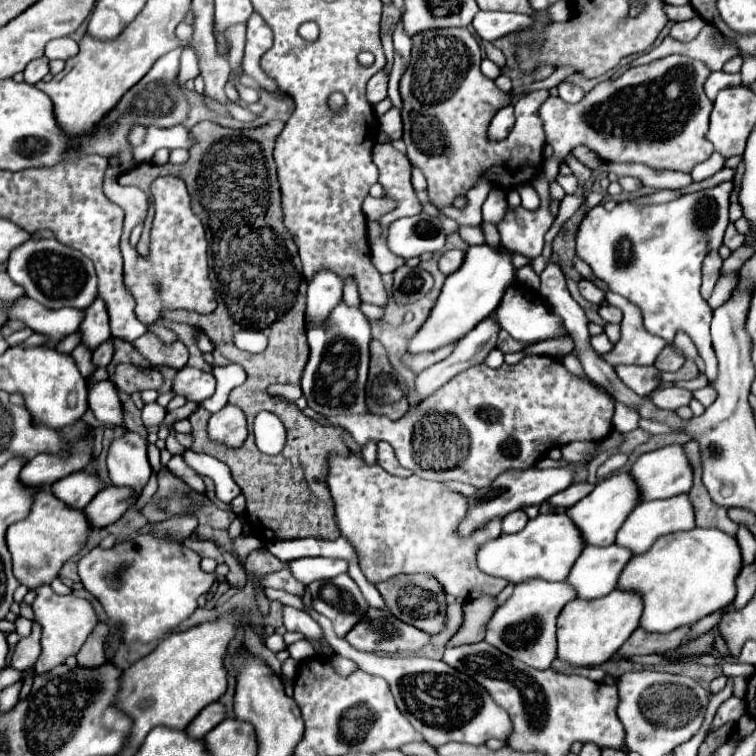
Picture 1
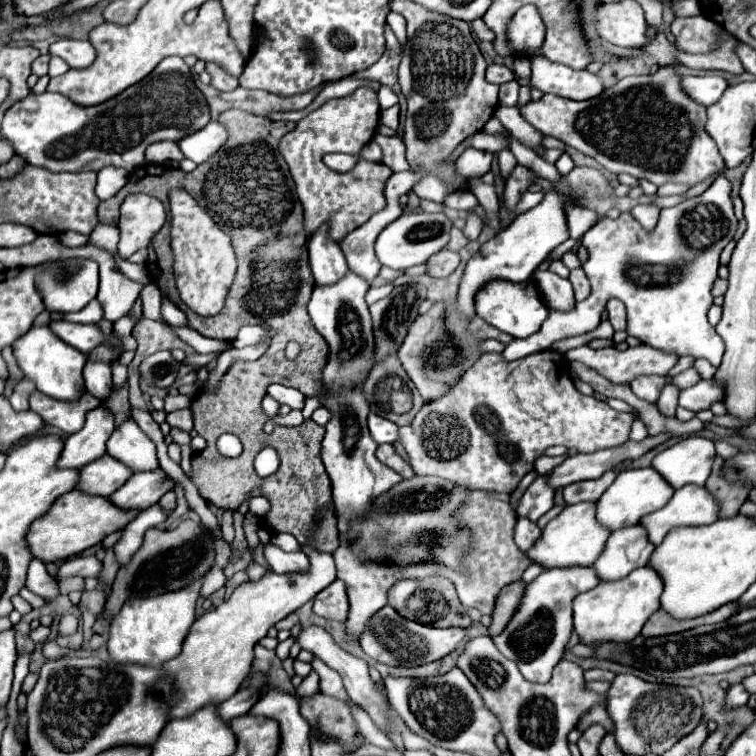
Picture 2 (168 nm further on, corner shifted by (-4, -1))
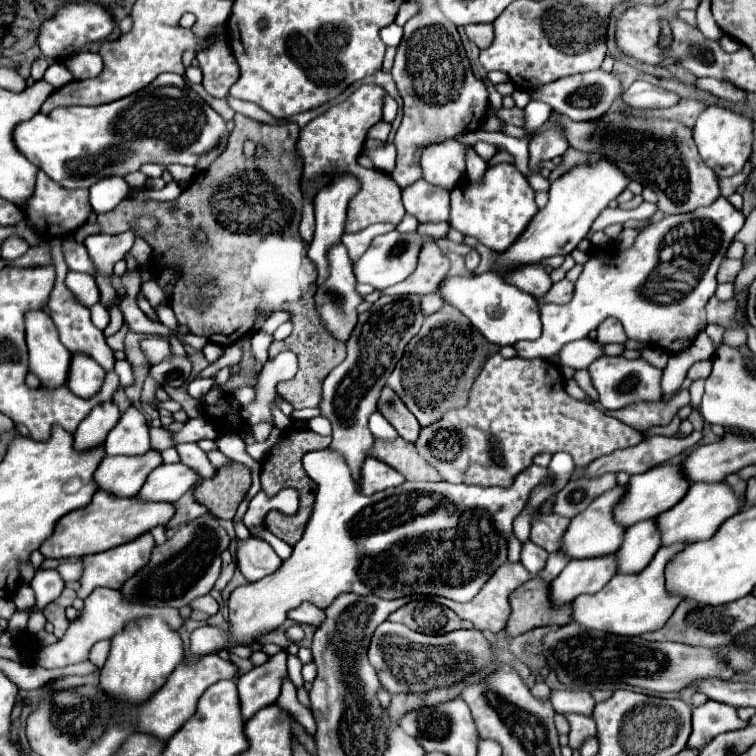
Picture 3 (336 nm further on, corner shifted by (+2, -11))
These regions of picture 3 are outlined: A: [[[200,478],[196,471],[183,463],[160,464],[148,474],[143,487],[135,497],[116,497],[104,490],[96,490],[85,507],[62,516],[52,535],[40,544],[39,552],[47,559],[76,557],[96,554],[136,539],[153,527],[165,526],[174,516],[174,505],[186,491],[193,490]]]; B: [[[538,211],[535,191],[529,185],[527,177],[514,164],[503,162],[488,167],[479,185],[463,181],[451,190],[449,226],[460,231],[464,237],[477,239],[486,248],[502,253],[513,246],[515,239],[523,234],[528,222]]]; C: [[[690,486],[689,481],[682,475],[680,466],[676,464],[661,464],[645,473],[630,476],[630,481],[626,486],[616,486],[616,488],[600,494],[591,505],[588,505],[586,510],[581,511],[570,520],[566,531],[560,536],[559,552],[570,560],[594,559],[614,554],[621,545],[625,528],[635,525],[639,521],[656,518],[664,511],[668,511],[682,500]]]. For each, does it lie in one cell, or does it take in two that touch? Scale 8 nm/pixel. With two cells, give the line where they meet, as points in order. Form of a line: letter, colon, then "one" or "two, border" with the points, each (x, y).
A: two, border (135, 498), (149, 502), (169, 502), (172, 504)
B: one
C: two, border (625, 486), (624, 493), (612, 507), (612, 517), (624, 528)

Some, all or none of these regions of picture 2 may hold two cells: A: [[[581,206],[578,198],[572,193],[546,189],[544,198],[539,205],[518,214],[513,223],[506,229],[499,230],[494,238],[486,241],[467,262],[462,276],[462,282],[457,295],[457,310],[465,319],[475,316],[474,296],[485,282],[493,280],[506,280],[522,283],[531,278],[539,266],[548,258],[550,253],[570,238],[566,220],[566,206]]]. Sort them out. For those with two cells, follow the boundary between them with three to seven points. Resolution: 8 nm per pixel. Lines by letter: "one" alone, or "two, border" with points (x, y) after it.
A: one

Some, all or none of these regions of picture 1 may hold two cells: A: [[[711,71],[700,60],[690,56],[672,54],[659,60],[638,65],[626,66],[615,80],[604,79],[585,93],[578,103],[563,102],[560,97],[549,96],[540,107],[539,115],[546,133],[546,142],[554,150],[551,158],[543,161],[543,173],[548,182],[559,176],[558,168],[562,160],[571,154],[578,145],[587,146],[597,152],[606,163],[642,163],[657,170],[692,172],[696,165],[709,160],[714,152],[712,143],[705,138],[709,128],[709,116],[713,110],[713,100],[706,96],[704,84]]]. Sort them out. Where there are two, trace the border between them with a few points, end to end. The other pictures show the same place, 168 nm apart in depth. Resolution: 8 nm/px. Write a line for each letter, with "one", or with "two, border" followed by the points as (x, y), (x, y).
A: one

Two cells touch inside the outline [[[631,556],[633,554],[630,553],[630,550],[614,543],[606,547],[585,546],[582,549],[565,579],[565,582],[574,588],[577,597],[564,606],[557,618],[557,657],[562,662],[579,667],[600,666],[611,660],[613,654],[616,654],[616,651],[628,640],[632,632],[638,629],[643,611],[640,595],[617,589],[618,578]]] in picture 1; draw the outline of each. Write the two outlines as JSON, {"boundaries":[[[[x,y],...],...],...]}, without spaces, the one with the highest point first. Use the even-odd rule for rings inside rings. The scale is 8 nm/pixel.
{"boundaries":[[[[614,543],[606,547],[585,546],[566,576],[577,598],[597,600],[617,589],[618,578],[633,556]]],[[[615,589],[597,600],[575,598],[557,618],[557,657],[572,666],[600,666],[638,629],[643,602],[638,593]]]]}

